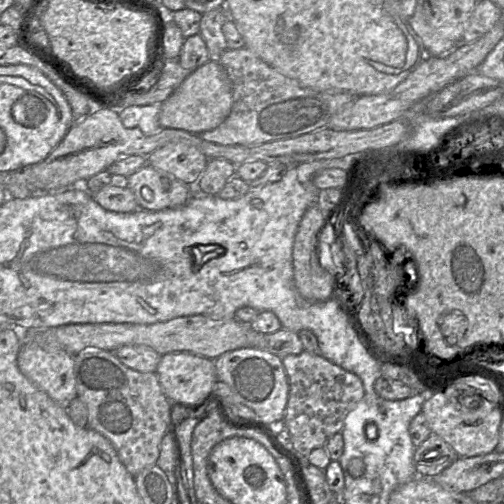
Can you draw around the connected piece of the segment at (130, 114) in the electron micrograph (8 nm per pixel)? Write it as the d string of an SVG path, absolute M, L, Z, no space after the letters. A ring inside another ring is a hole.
M160 102L144 106L128 106L119 109L119 118L125 128L139 128L146 135L154 135L161 129L159 124Z

